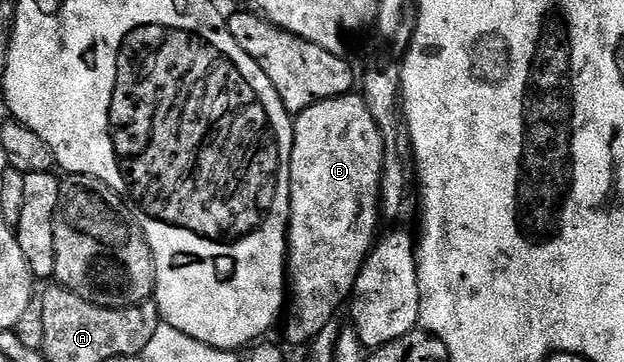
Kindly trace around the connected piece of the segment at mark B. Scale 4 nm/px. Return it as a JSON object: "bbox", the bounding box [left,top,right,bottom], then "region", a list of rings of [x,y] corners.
{"bbox":[285,92,384,346],"region":[[[350,92],[341,98],[323,100],[301,114],[296,115],[293,124],[293,147],[291,148],[291,208],[289,209],[289,252],[287,255],[287,274],[291,279],[291,301],[287,306],[285,322],[285,338],[295,345],[301,346],[312,343],[329,322],[338,317],[337,309],[344,307],[350,301],[353,285],[365,263],[365,257],[375,245],[378,237],[377,222],[379,223],[378,198],[380,196],[380,174],[384,164],[384,140],[375,124],[364,97],[360,93]]]}

